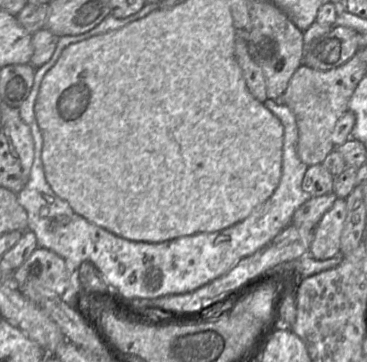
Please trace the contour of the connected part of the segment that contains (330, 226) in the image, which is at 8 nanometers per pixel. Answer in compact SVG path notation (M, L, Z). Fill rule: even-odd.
M336 198L313 230L308 255L316 260L327 260L340 254L340 238L346 215L345 199Z

